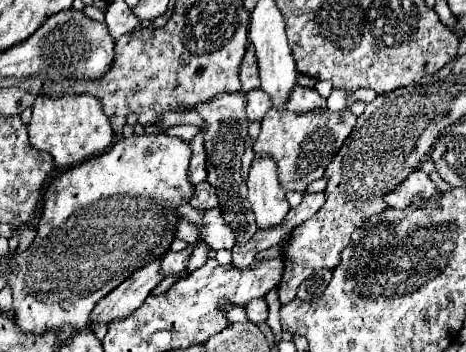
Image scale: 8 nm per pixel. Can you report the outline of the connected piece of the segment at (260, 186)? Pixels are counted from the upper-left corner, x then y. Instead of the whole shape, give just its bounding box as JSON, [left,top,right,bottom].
[248,156,290,228]

